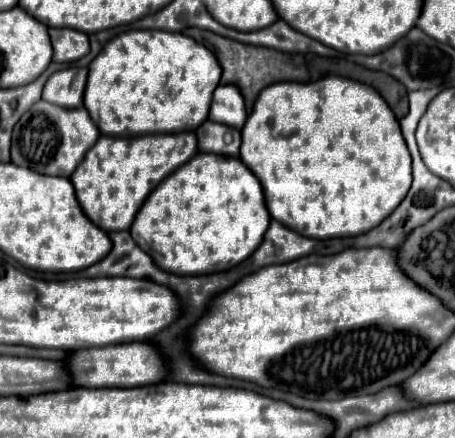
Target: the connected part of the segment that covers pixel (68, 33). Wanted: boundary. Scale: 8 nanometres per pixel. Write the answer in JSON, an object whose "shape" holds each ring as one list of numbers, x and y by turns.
{"shape":[[49,29,55,63,73,63,89,53,89,39,73,29]]}

